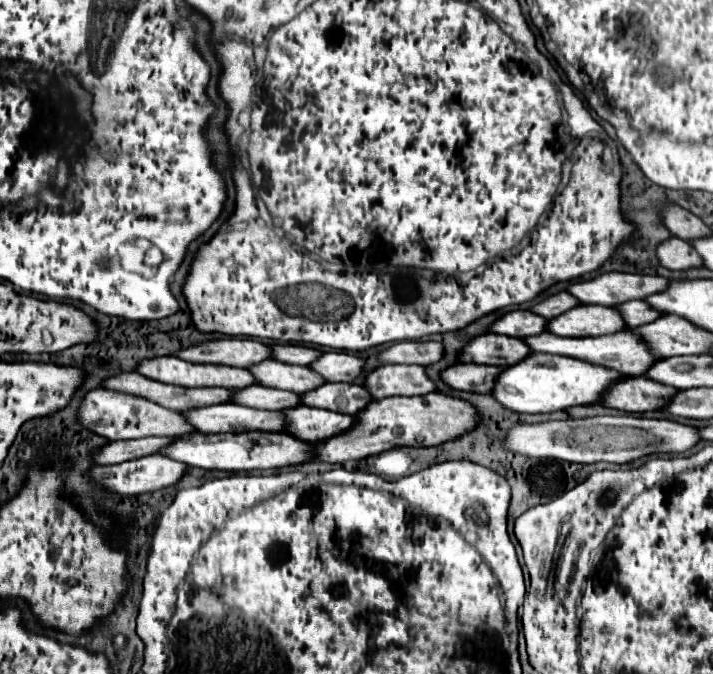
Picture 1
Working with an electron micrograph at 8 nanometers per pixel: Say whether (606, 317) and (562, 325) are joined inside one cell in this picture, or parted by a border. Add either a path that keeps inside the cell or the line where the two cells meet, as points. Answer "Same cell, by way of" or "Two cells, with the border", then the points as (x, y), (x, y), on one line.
Same cell, by way of (586, 322)

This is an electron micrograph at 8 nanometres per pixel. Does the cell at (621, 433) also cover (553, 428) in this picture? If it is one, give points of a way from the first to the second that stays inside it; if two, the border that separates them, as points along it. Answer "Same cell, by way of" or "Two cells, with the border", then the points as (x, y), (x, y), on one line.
Same cell, by way of (587, 432)

